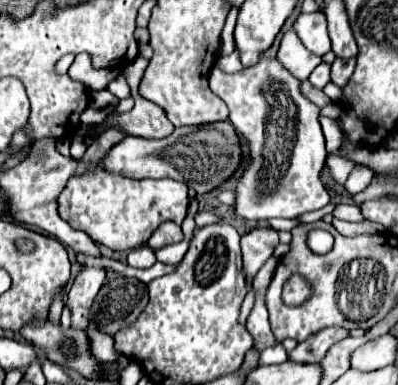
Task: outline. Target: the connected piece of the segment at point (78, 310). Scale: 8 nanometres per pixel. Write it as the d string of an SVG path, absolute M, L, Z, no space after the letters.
M83 268L77 278L73 280L73 286L67 294L67 306L71 310L71 326L77 330L85 330L89 324L89 308L93 304L93 298L97 296L99 288L103 286L105 270L103 268Z

